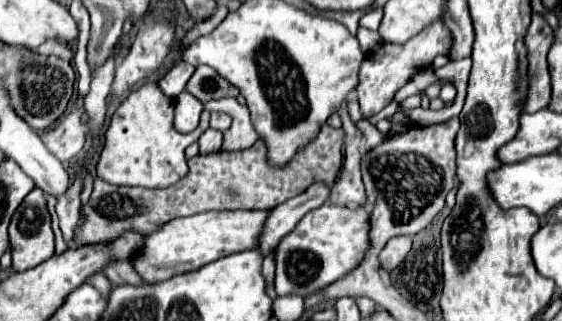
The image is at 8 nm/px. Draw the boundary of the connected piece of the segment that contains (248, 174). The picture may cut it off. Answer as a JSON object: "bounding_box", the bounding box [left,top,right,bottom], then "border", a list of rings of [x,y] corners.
{"bounding_box":[75,126,343,244],"border":[[[323,126],[319,136],[299,150],[291,164],[285,168],[271,168],[265,162],[265,144],[257,144],[243,152],[215,152],[199,154],[189,158],[189,174],[177,184],[167,188],[127,188],[113,186],[95,178],[95,186],[89,202],[81,208],[83,222],[75,230],[75,244],[111,242],[127,230],[139,230],[141,234],[153,234],[163,224],[207,210],[237,210],[237,208],[259,208],[273,210],[281,202],[301,194],[313,182],[325,182],[331,186],[339,174],[343,158],[343,130]]]}

